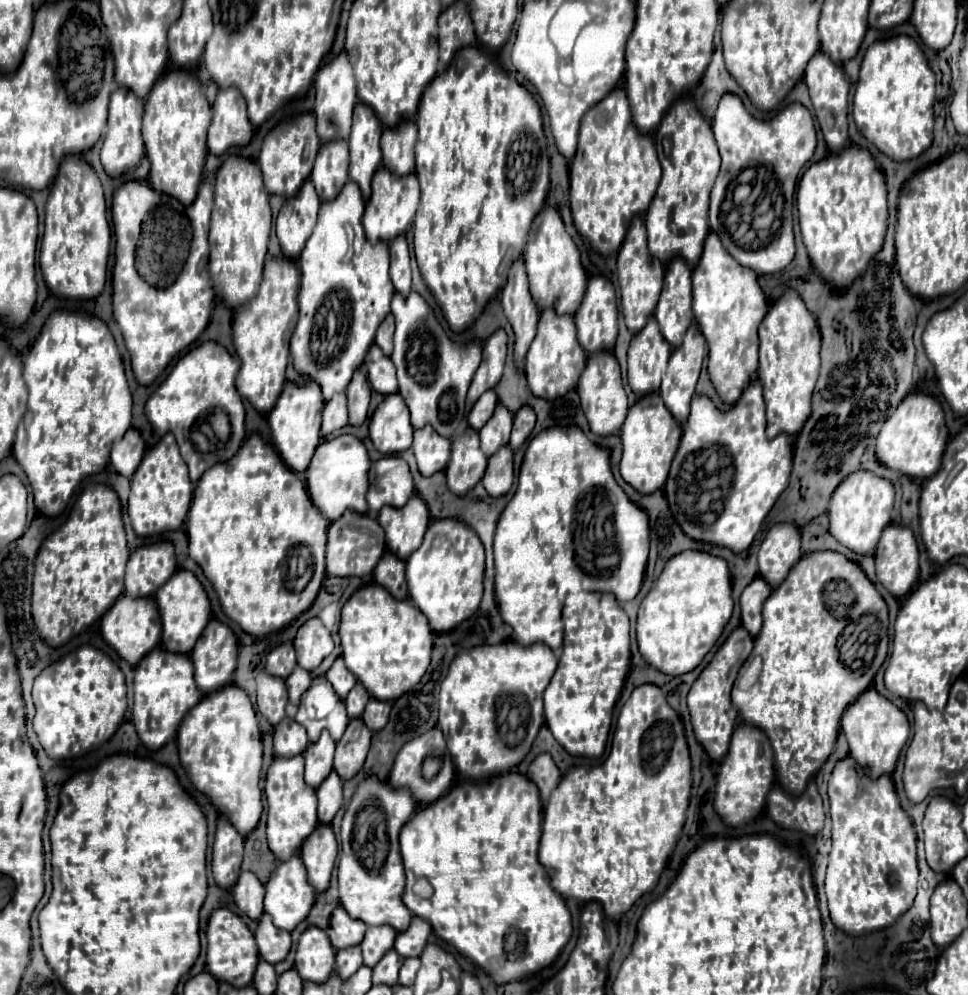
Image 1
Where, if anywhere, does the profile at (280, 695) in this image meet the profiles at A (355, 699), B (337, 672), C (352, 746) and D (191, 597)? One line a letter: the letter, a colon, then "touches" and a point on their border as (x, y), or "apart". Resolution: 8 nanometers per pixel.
A: apart
B: apart
C: apart
D: apart

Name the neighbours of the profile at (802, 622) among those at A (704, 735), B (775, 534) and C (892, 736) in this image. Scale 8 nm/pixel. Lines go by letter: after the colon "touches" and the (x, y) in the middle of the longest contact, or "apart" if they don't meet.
A: touches (735, 680)
B: touches (788, 572)
C: touches (850, 703)

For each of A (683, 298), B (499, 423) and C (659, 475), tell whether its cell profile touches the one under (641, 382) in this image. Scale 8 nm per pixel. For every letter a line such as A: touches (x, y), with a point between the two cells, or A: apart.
A: touches (661, 332)
B: apart
C: touches (649, 393)

